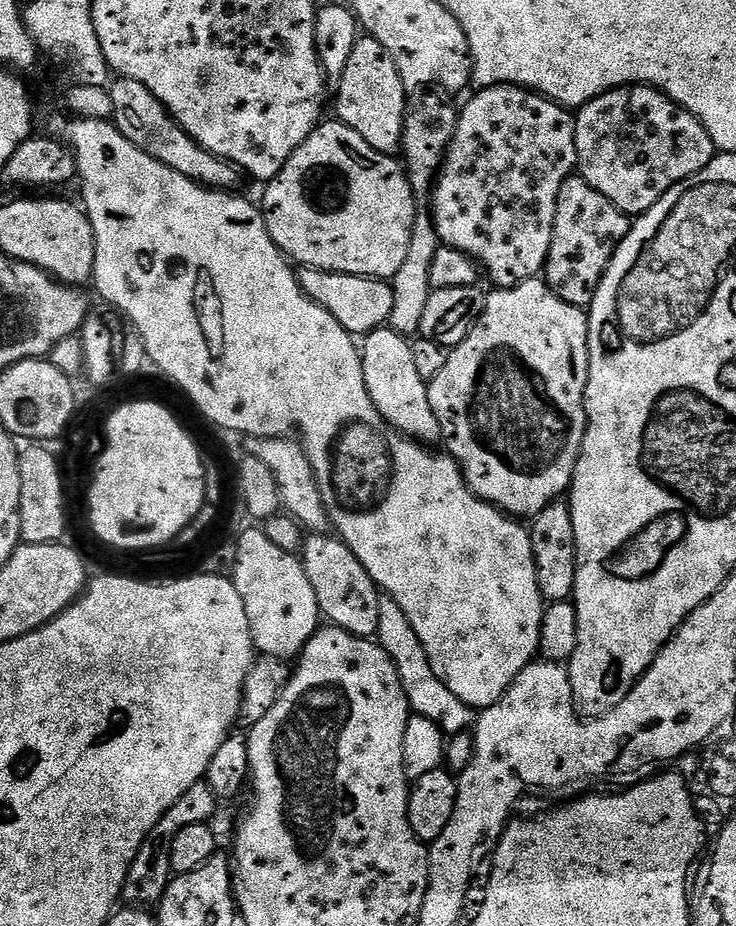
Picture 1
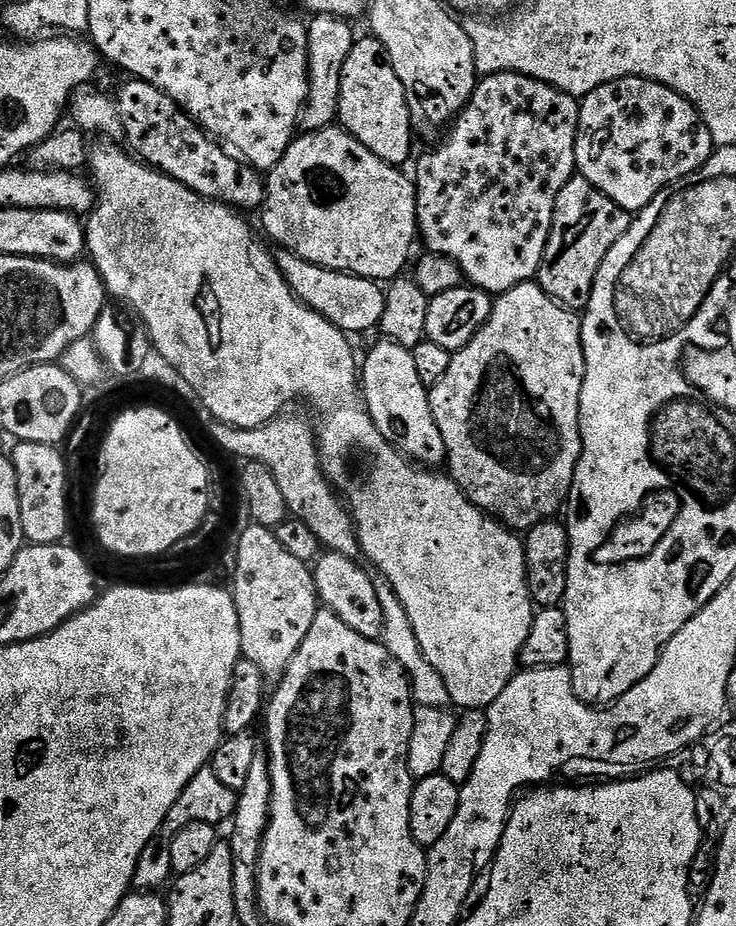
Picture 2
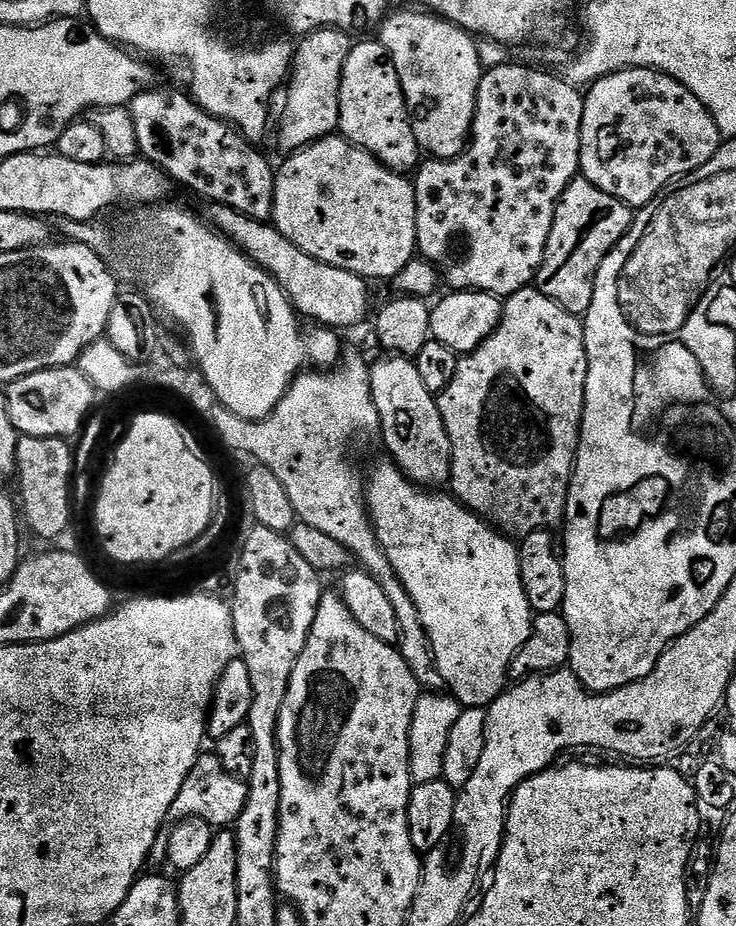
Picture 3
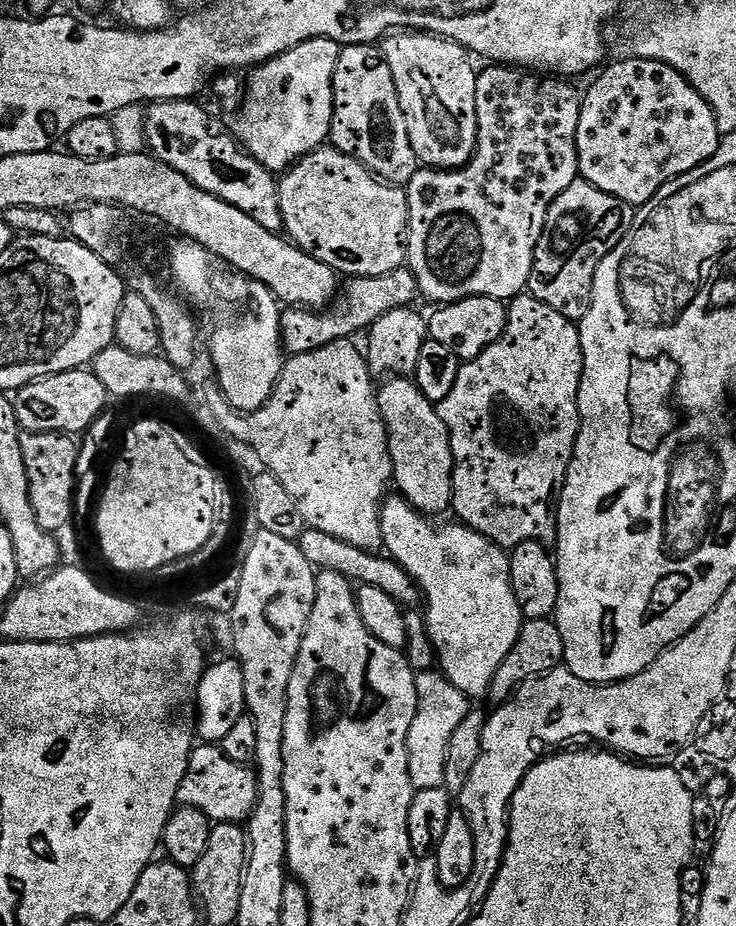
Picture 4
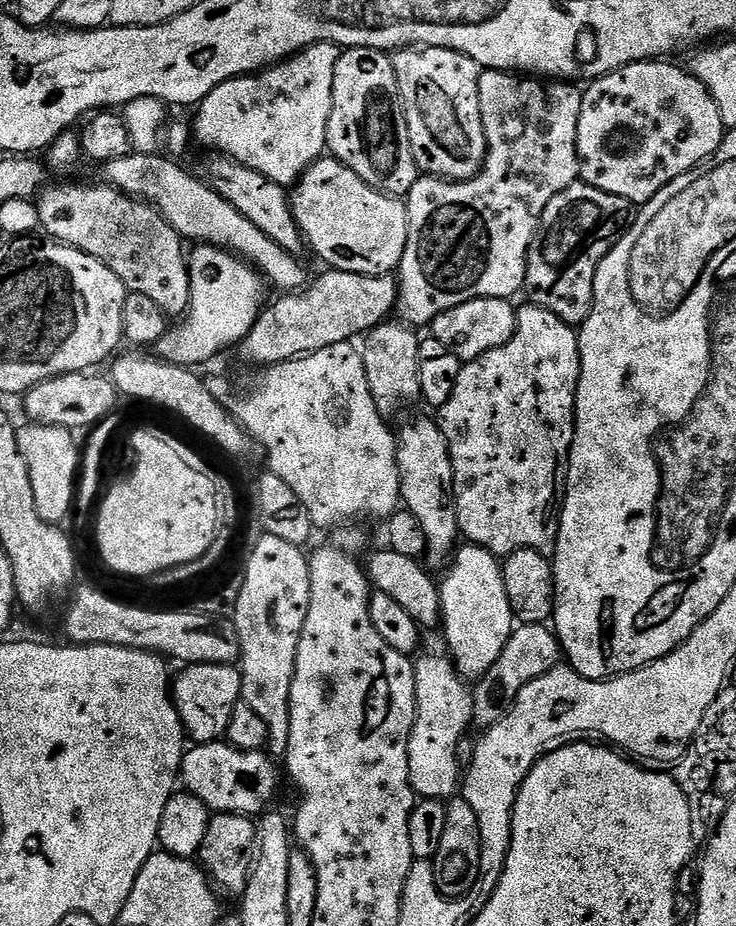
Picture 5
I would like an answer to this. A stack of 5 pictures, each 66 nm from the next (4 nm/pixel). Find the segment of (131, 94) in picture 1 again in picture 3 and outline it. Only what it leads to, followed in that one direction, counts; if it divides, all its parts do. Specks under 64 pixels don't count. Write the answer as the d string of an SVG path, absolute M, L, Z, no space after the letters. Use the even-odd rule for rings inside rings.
M153 86L147 92L139 92L132 100L130 111L134 118L134 131L138 134L139 155L156 164L177 185L197 192L202 199L212 204L221 204L233 208L255 220L271 221L272 203L277 169L253 146L240 135L233 125L225 120L214 118L206 110L196 105L191 95L180 92L167 92L161 86Z

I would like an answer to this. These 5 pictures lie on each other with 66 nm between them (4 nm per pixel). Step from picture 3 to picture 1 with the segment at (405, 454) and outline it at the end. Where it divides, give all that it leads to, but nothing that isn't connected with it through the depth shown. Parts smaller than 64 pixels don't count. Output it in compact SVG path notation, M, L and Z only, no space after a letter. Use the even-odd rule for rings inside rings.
M387 326L378 328L363 337L360 361L366 378L366 390L384 421L393 430L414 441L425 446L435 445L432 443L440 440L438 418L434 418L434 410L430 410L428 385L414 366L411 343Z

